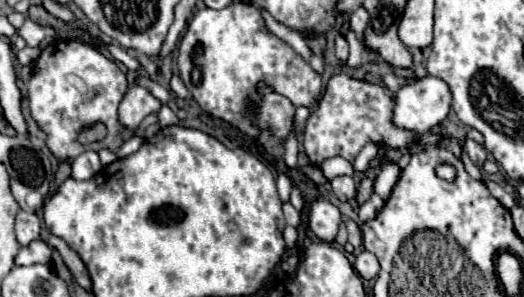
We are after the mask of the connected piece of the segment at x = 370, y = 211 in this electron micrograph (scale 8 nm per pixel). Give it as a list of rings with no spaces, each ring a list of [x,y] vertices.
[[[371,195],[371,199],[359,207],[359,219],[361,219],[363,223],[375,219],[377,213],[383,209],[383,205],[385,205],[385,201],[383,201],[379,195]]]

